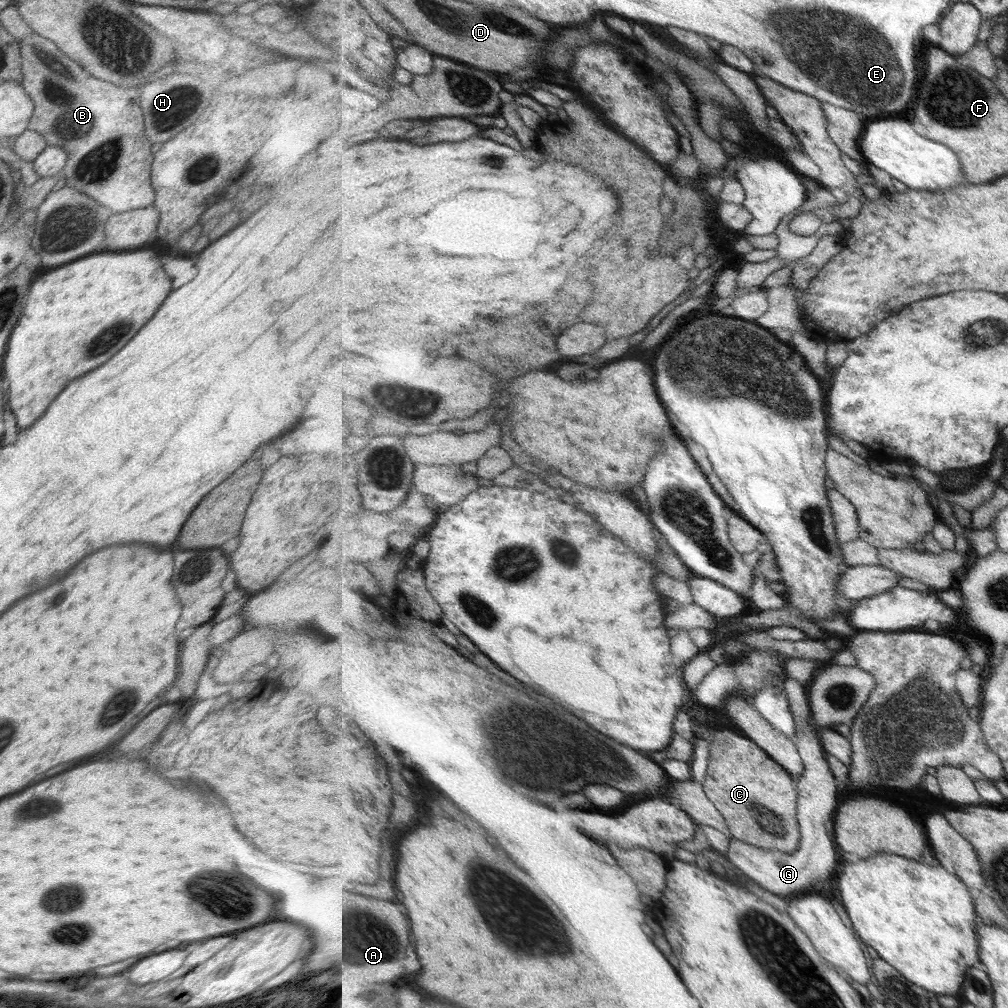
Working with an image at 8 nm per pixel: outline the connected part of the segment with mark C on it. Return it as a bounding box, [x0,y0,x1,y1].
[702,731,800,853]

